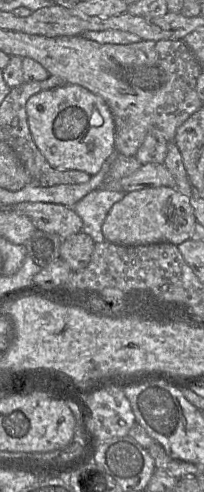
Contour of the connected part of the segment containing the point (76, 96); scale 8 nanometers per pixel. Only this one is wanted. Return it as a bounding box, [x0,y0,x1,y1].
[26,84,115,176]

